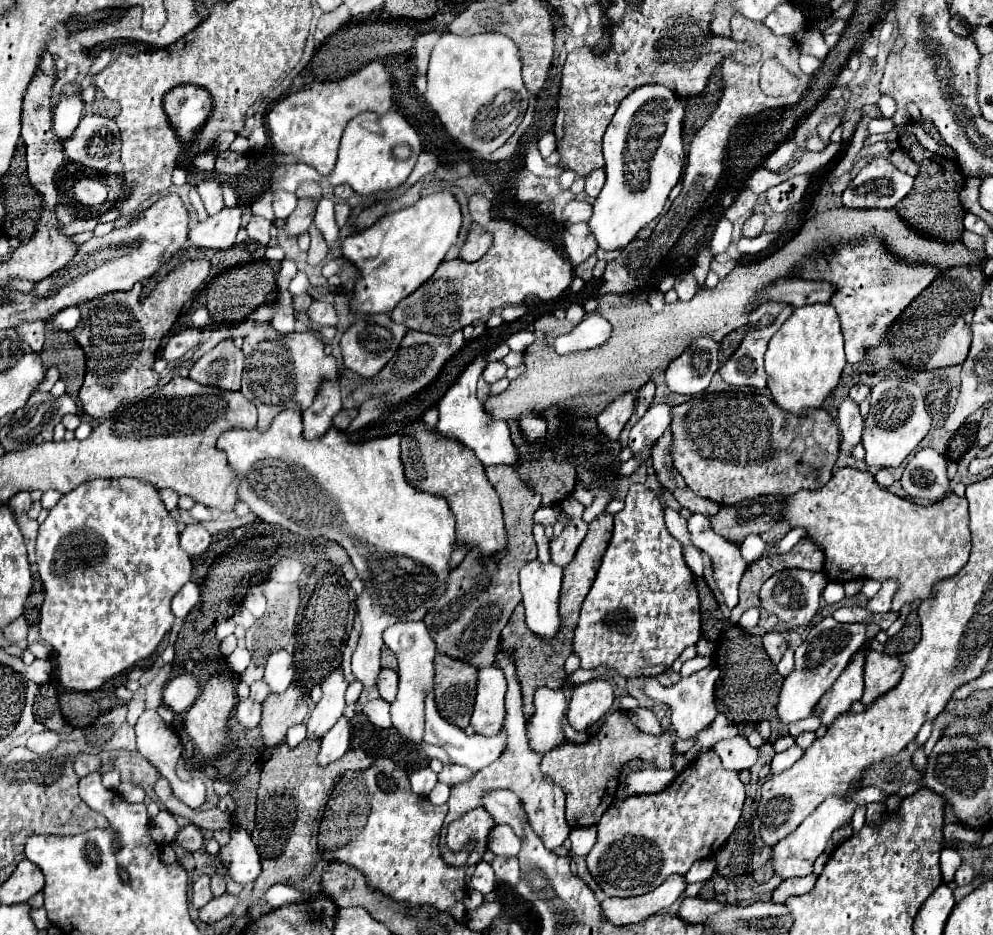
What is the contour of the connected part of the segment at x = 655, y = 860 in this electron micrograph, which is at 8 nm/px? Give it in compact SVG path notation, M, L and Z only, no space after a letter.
M707 751L683 769L669 789L653 795L629 797L619 807L611 805L597 823L597 841L587 855L587 869L609 897L645 895L659 887L669 875L685 875L695 861L709 859L717 853L735 831L743 801L745 785L741 783L739 773L725 769L717 753Z

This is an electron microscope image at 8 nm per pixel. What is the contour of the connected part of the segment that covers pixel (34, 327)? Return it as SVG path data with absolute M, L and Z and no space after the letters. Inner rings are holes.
M33 321L33 323L19 325L19 327L17 327L17 335L19 335L25 343L29 343L35 353L40 354L45 340L45 322Z

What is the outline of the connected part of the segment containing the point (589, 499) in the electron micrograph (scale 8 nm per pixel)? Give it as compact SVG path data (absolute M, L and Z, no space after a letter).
M577 483L574 488L574 498L580 502L584 507L589 507L593 502L594 495L592 491L583 487L580 483Z

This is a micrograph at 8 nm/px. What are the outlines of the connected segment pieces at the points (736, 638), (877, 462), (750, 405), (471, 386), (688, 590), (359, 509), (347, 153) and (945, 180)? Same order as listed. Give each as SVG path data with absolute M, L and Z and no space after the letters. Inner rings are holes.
M737 625L729 627L717 639L713 661L721 669L721 677L715 687L715 705L719 713L723 713L733 725L761 721L771 721L771 725L779 725L777 703L783 677L777 673L775 663L765 653L759 635L751 635Z
M887 379L887 381L881 381L877 383L873 389L871 389L871 413L867 417L867 425L863 429L863 447L867 451L867 457L865 457L865 463L869 467L899 467L907 457L909 453L923 441L923 437L929 433L931 429L931 415L927 413L925 409L925 401L923 401L923 393L921 393L921 387L913 381L897 381L897 379Z
M723 391L703 393L687 403L671 409L673 441L671 459L685 483L703 499L719 505L735 505L743 499L757 499L761 495L795 495L801 489L821 489L833 477L833 465L839 455L839 427L837 421L823 409L809 411L805 417L793 417L757 393Z
M489 353L477 355L473 359L473 363L463 371L463 375L455 381L455 385L439 401L439 423L437 423L435 429L445 437L453 437L453 439L465 443L469 449L475 451L477 459L481 459L483 465L511 465L511 467L517 467L521 463L521 457L519 457L519 451L509 437L507 423L489 415L485 411L483 403L479 403L477 397L475 397L475 385L477 385L477 379L481 377L483 369L487 367L487 355Z
M631 485L625 497L625 507L615 515L615 529L611 543L605 551L595 583L583 601L581 619L575 629L573 653L581 657L583 669L597 665L615 667L623 677L647 677L659 675L671 669L671 663L689 645L695 645L701 637L701 613L695 575L687 567L681 543L667 531L663 519L663 505L659 497L645 485Z
M283 409L273 417L265 431L259 431L257 427L233 427L217 439L217 449L225 451L233 473L241 477L237 487L239 501L247 503L259 519L281 525L283 529L307 539L325 537L345 547L349 553L351 563L357 569L357 577L365 583L365 589L357 599L361 639L351 659L353 673L365 689L373 689L377 683L377 673L381 669L379 655L383 647L381 633L389 625L401 621L401 615L411 615L411 621L419 621L429 613L429 609L433 609L437 599L445 593L449 573L453 571L449 561L457 545L455 515L451 513L447 499L409 485L399 457L399 443L399 435L373 437L353 443L337 427L329 427L327 433L315 441L305 441L299 409Z
M389 111L385 115L361 113L355 119L351 119L349 125L345 127L337 165L333 173L327 175L325 179L333 187L347 183L359 195L391 191L407 181L417 163L419 153L421 153L419 135L399 113L395 111Z
M911 133L901 135L899 143L921 167L919 175L915 177L913 189L897 205L899 215L905 221L909 221L909 225L913 225L919 233L925 233L925 235L929 235L933 239L941 239L941 241L957 241L957 239L961 239L965 209L961 207L959 191L965 185L965 177L961 177L961 171L957 171L955 161L953 159L941 159L941 157L929 153L927 149L923 149L919 145L917 137L911 135Z

